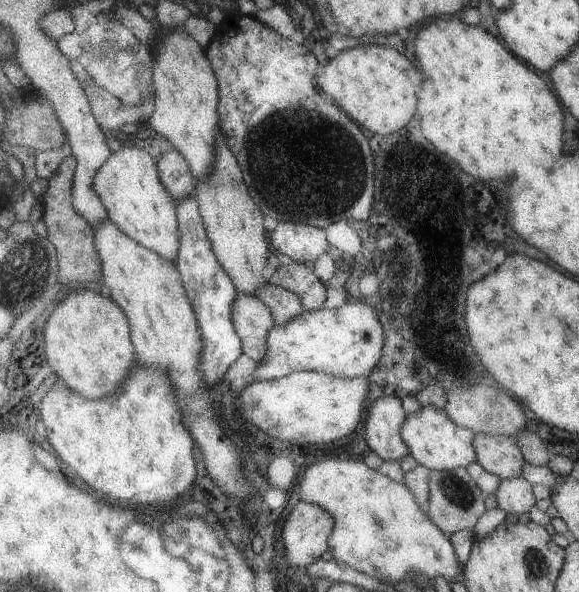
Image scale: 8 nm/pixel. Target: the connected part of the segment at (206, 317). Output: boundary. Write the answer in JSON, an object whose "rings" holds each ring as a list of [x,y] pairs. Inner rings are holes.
{"rings":[[[196,195],[181,197],[178,200],[177,213],[181,247],[176,263],[183,278],[184,288],[195,308],[201,334],[204,336],[199,370],[203,372],[207,384],[213,387],[220,378],[226,376],[230,367],[244,354],[243,340],[236,332],[233,321],[233,306],[240,292],[231,275],[220,264],[213,249],[213,242],[208,236],[203,216],[200,214],[199,200]]]}

